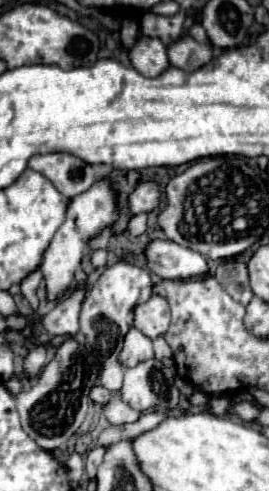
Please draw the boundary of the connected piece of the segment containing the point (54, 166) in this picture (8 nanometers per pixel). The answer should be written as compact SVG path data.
M36 154L28 168L44 174L64 196L74 198L96 182L94 168L72 154Z

